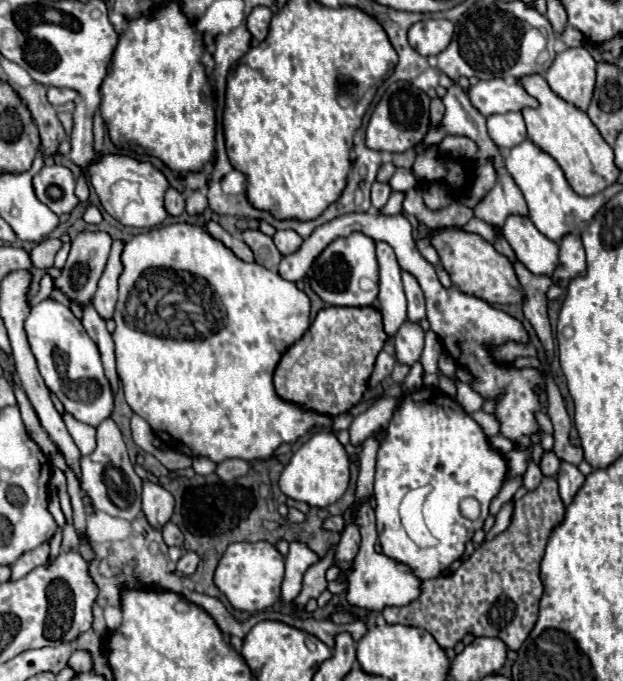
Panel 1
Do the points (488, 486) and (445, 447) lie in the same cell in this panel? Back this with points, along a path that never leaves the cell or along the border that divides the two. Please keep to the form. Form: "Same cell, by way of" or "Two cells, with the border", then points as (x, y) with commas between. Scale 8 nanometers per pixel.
Same cell, by way of (472, 459)

